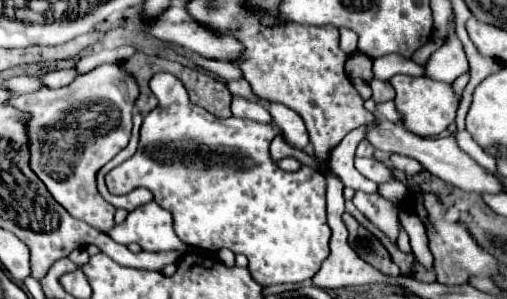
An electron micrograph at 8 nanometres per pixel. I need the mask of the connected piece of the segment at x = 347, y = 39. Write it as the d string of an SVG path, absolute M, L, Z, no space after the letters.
M340 29L340 45L342 45L342 49L346 51L346 53L354 53L356 51L356 35L352 33L352 31L348 31L348 29Z

